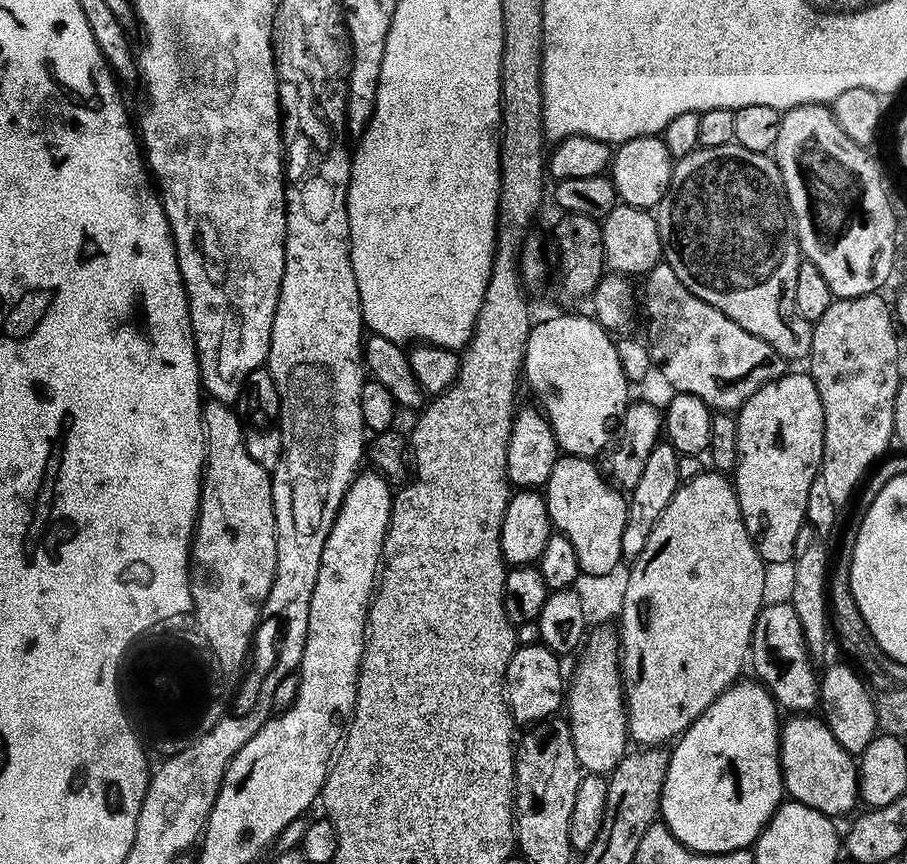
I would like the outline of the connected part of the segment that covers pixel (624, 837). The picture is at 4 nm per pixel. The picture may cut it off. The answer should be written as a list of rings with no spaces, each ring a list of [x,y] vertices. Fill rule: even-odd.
[[[656,746],[635,750],[625,753],[609,775],[602,831],[595,840],[598,844],[638,844],[659,815],[667,755]]]

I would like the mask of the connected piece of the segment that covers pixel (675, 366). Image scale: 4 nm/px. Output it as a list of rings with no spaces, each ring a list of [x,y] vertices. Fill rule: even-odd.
[[[663,262],[653,266],[643,277],[644,298],[642,294],[642,316],[648,319],[648,338],[646,345],[652,357],[652,363],[659,370],[660,376],[677,393],[696,395],[702,399],[704,405],[713,411],[732,410],[737,411],[749,397],[757,391],[763,383],[763,370],[768,364],[768,380],[776,380],[785,375],[788,364],[784,357],[780,356],[768,342],[762,341],[757,335],[750,334],[748,330],[743,330],[722,310],[702,302],[670,270],[670,266]]]

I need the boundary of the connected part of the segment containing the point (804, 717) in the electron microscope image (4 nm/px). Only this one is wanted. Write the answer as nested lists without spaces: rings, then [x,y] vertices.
[[[800,714],[789,717],[788,725],[783,725],[779,733],[780,738],[780,770],[783,777],[783,788],[791,799],[800,801],[800,804],[816,809],[829,819],[836,820],[849,812],[852,806],[852,796],[859,791],[859,777],[856,764],[849,752],[837,742],[832,732],[825,727],[821,719],[814,719],[810,714]]]

